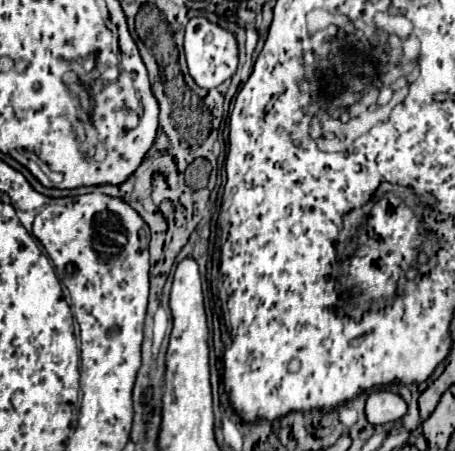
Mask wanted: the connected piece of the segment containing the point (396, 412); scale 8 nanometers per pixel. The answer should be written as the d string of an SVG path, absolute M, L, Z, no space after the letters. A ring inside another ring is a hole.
M374 391L366 401L366 417L372 425L398 421L406 415L406 403L392 391Z

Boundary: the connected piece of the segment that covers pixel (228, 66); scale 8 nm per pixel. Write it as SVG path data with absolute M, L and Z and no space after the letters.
M194 17L186 25L186 37L184 37L184 53L186 53L186 63L192 79L196 85L204 89L218 87L226 79L230 79L236 73L238 67L238 45L236 39L230 31L210 23L204 17Z

